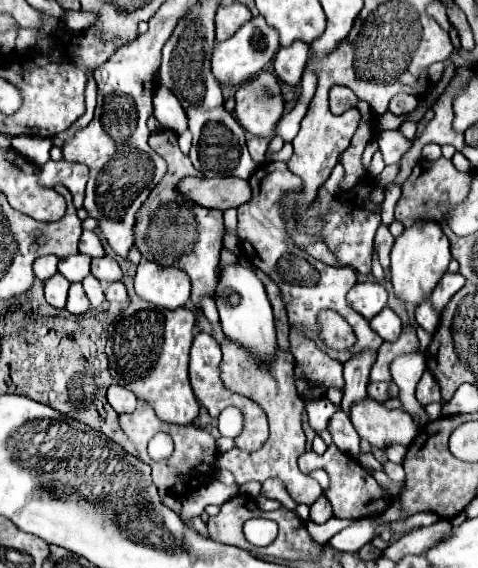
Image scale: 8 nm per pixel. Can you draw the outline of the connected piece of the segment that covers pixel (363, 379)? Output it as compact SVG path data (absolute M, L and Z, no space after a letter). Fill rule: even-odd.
M364 351L364 355L358 355L354 359L350 359L348 363L344 363L344 397L342 397L342 411L350 413L352 405L368 399L366 395L366 385L368 385L368 375L370 375L370 367L374 363L376 355Z

